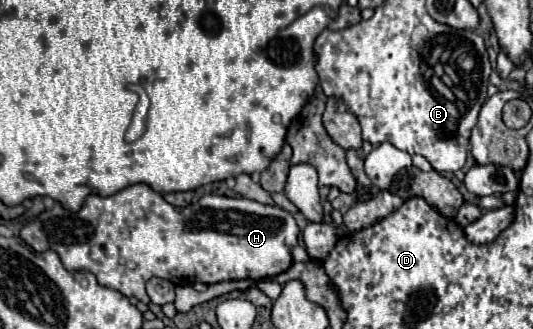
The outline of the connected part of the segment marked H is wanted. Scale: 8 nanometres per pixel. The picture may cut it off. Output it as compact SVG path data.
M133 184L115 196L87 196L79 212L69 212L61 204L55 204L51 210L45 210L29 222L21 230L21 238L37 252L53 248L61 254L61 262L69 272L93 272L101 286L119 290L127 298L137 296L141 302L149 304L145 282L151 276L167 278L177 286L193 286L195 282L215 284L223 280L263 280L289 270L293 264L291 248L299 240L299 226L295 218L279 206L267 206L247 198L205 194L195 206L189 204L177 208L165 202L163 196L147 184Z

